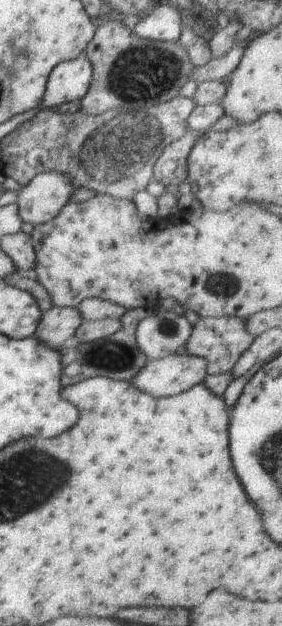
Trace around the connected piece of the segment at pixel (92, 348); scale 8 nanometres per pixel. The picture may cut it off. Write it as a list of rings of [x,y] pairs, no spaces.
[[[129,309],[122,317],[122,327],[110,337],[90,343],[79,342],[72,347],[60,348],[60,355],[63,356],[62,385],[70,385],[74,381],[85,380],[88,378],[106,376],[114,380],[124,380],[132,382],[136,375],[144,369],[147,357],[138,349],[136,343],[136,328],[144,317],[150,312],[147,309]]]

